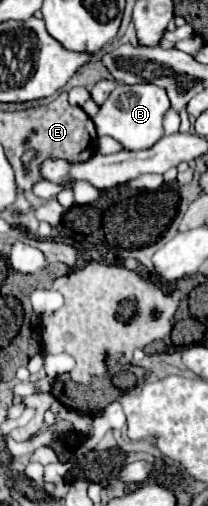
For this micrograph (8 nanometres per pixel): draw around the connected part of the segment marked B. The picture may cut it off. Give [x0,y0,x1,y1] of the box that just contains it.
[92,83,170,149]

